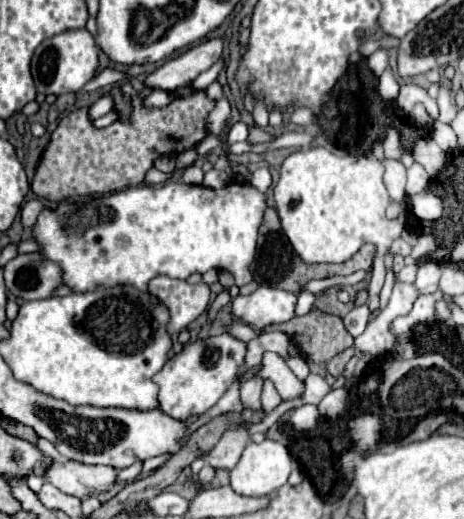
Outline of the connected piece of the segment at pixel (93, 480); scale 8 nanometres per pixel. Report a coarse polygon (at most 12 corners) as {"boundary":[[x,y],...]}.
{"boundary":[[51,462],[43,478],[77,498],[109,490],[118,470]]}

